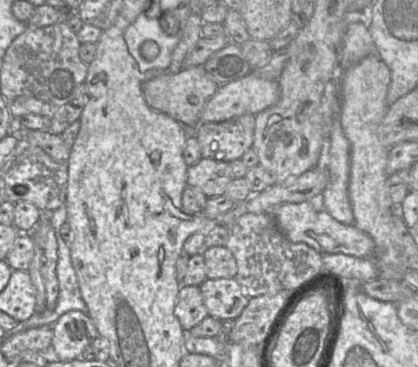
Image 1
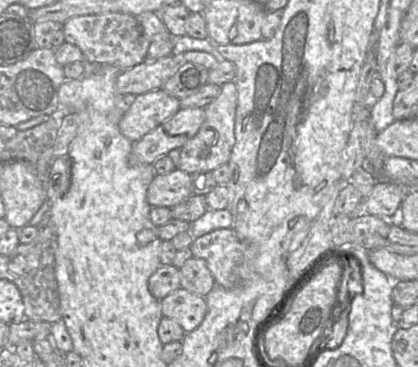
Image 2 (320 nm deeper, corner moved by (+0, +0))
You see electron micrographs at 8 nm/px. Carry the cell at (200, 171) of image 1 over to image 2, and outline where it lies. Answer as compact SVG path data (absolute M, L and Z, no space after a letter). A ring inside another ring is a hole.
M175 168L167 174L156 174L147 190L147 202L151 207L164 206L172 208L192 195L191 187L191 174L180 170L179 168Z

